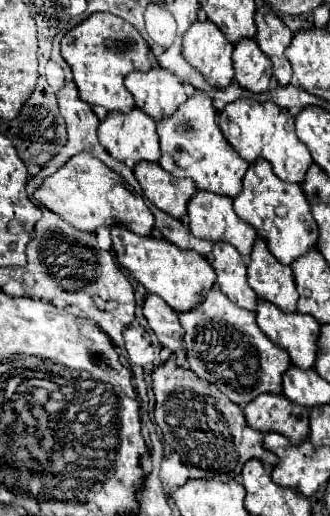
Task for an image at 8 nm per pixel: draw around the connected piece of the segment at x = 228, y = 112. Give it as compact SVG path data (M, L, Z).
M239 99L229 103L219 113L219 127L223 137L229 141L231 147L247 161L255 163L257 159L265 159L271 163L273 173L287 183L301 183L307 169L313 165L309 149L297 139L295 123L287 110L277 107L275 103L257 103L251 99Z

